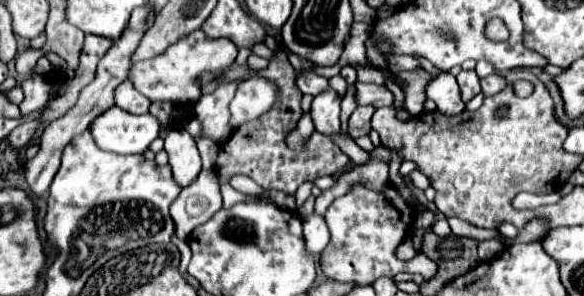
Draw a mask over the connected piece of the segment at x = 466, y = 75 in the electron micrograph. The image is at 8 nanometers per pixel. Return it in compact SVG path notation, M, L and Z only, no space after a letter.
M461 71L457 75L457 83L461 89L461 99L467 103L471 101L477 93L481 93L481 85L479 85L479 77L475 71Z

